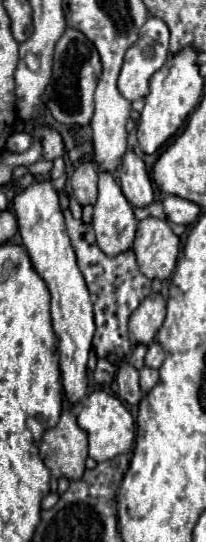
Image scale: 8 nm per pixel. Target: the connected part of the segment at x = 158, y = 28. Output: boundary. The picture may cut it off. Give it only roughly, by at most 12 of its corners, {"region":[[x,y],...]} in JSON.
{"region":[[149,17],[125,53],[119,91],[149,93],[167,61],[169,29]]}

